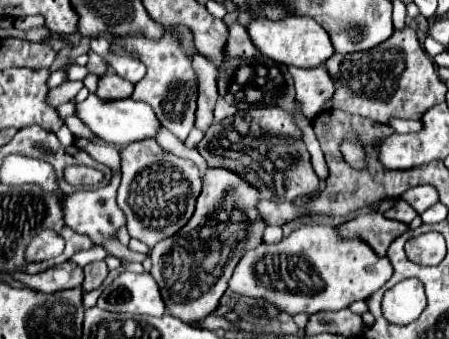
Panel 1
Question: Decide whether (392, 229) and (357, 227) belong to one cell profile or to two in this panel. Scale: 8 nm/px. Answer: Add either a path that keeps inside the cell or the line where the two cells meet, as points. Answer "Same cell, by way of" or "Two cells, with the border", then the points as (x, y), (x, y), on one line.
Same cell, by way of (375, 225)

